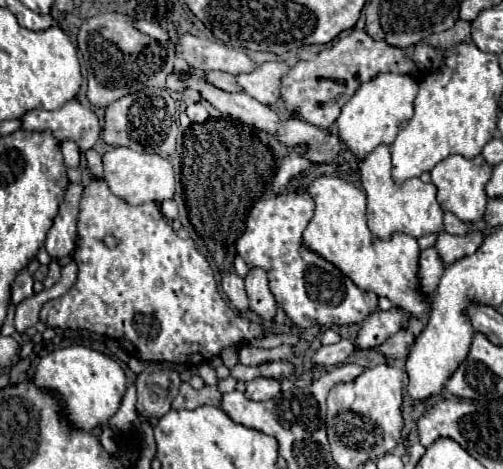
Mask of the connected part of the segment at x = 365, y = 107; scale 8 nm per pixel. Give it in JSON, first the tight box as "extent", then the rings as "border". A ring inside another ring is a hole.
{"extent":[337,74,417,158],"border":[[[377,74],[377,78],[371,78],[369,82],[363,82],[359,90],[353,94],[353,98],[341,108],[341,114],[337,118],[339,138],[353,150],[355,156],[365,158],[373,148],[379,144],[391,144],[397,136],[397,132],[409,122],[413,116],[413,100],[417,94],[417,80],[409,74]]]}

